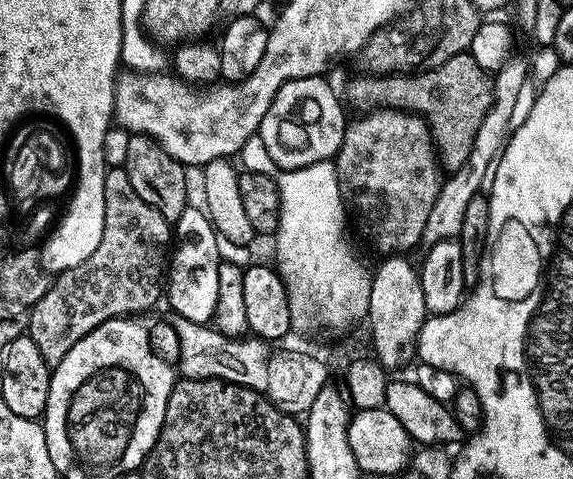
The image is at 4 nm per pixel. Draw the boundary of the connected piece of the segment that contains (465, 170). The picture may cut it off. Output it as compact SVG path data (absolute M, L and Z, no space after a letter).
M507 61L493 76L494 103L488 109L484 121L480 121L480 129L476 129L476 137L468 151L468 161L464 161L462 168L453 172L442 184L436 197L436 205L432 205L432 213L428 213L428 221L424 225L421 241L423 248L429 249L441 239L458 238L460 225L464 225L464 212L468 201L472 201L472 197L483 190L491 174L492 165L497 163L499 155L506 147L506 142L510 140L512 124L515 122L516 97L520 97L520 89L524 89L528 81L527 64L514 62Z

